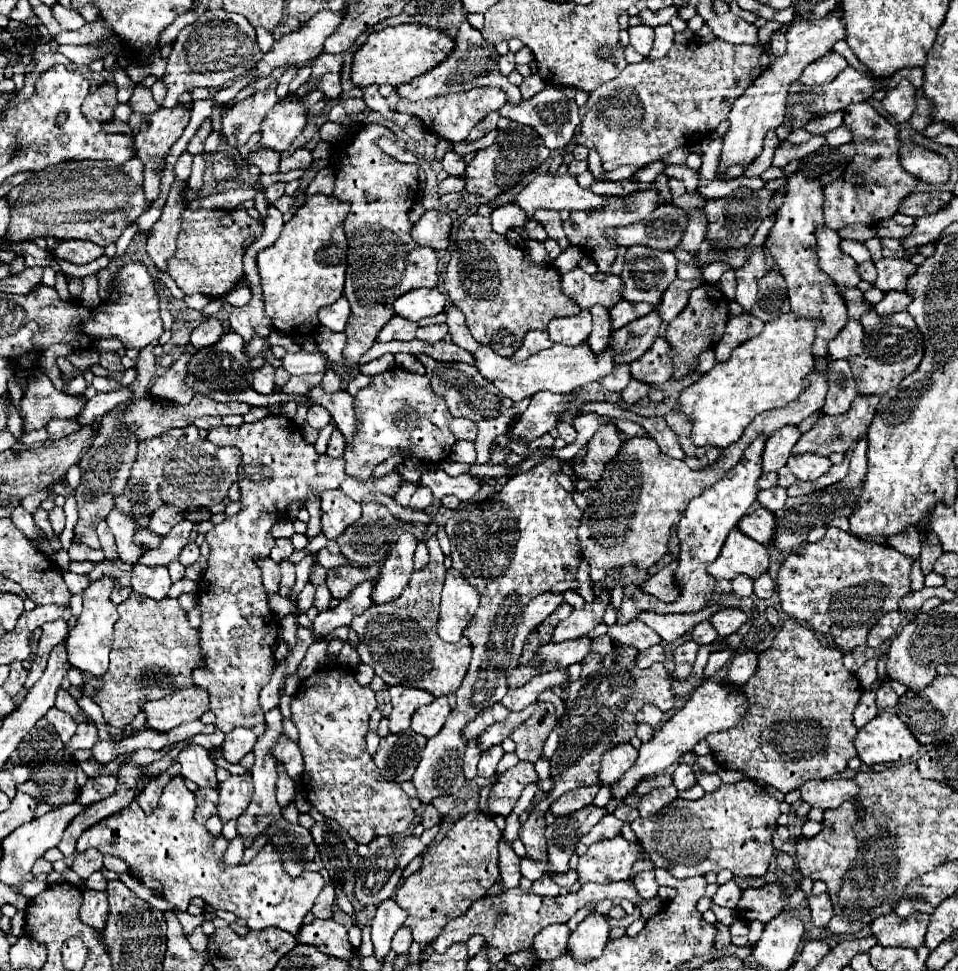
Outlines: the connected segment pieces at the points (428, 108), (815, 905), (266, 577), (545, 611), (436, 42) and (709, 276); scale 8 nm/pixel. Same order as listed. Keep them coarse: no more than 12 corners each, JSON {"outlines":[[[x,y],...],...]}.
{"outlines":[[[498,87],[400,99],[396,111],[428,131],[464,141],[470,129],[506,103]],[[828,893],[810,897],[812,921],[826,927],[834,917]],[[262,559],[262,583],[266,593],[276,595],[280,567],[272,559]],[[550,591],[534,597],[514,635],[512,659],[520,657],[528,633],[560,603]],[[420,25],[386,27],[354,53],[356,87],[408,83],[452,51]],[[714,261],[706,266],[702,278],[713,284],[722,273],[732,268],[728,263]]]}

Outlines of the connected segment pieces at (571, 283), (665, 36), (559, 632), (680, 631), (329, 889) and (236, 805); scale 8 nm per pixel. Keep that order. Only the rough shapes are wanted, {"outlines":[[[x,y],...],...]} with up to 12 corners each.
{"outlines":[[[574,269],[562,291],[582,309],[622,301],[618,275]],[[670,25],[656,29],[656,41],[646,61],[662,59],[674,43]],[[610,593],[576,609],[558,623],[552,643],[588,635],[606,611]],[[712,607],[696,613],[640,613],[641,622],[664,641],[674,641],[702,619]],[[326,869],[319,873],[326,887],[318,895],[314,917],[330,919],[334,903],[334,887]],[[250,775],[220,783],[218,815],[240,817],[252,795]]]}

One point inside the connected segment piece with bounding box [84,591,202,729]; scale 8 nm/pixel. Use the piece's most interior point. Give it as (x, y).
(154, 652)

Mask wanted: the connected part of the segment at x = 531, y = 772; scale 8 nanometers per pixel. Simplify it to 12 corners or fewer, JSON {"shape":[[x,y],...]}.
{"shape":[[520,761],[490,789],[488,813],[506,817],[522,789],[538,781],[534,763]]}

